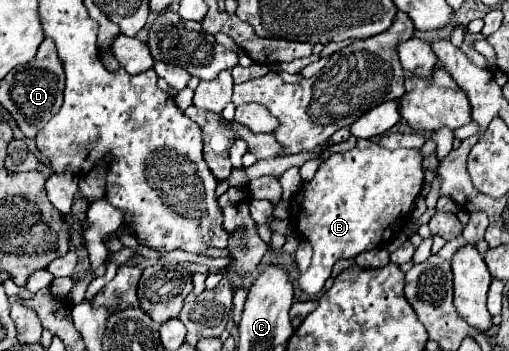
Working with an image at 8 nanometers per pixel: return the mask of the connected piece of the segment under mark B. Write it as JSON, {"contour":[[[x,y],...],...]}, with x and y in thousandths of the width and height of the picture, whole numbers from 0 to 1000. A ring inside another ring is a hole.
{"contour":[[[701,399],[701,416],[678,439],[650,439],[631,462],[615,513],[599,519],[583,558],[572,570],[572,632],[580,655],[611,695],[615,752],[599,781],[587,786],[587,821],[615,843],[623,838],[639,798],[650,786],[650,764],[662,735],[697,735],[713,712],[729,712],[760,689],[804,615],[815,564],[831,536],[831,439],[827,427],[760,427],[729,399]]]}

